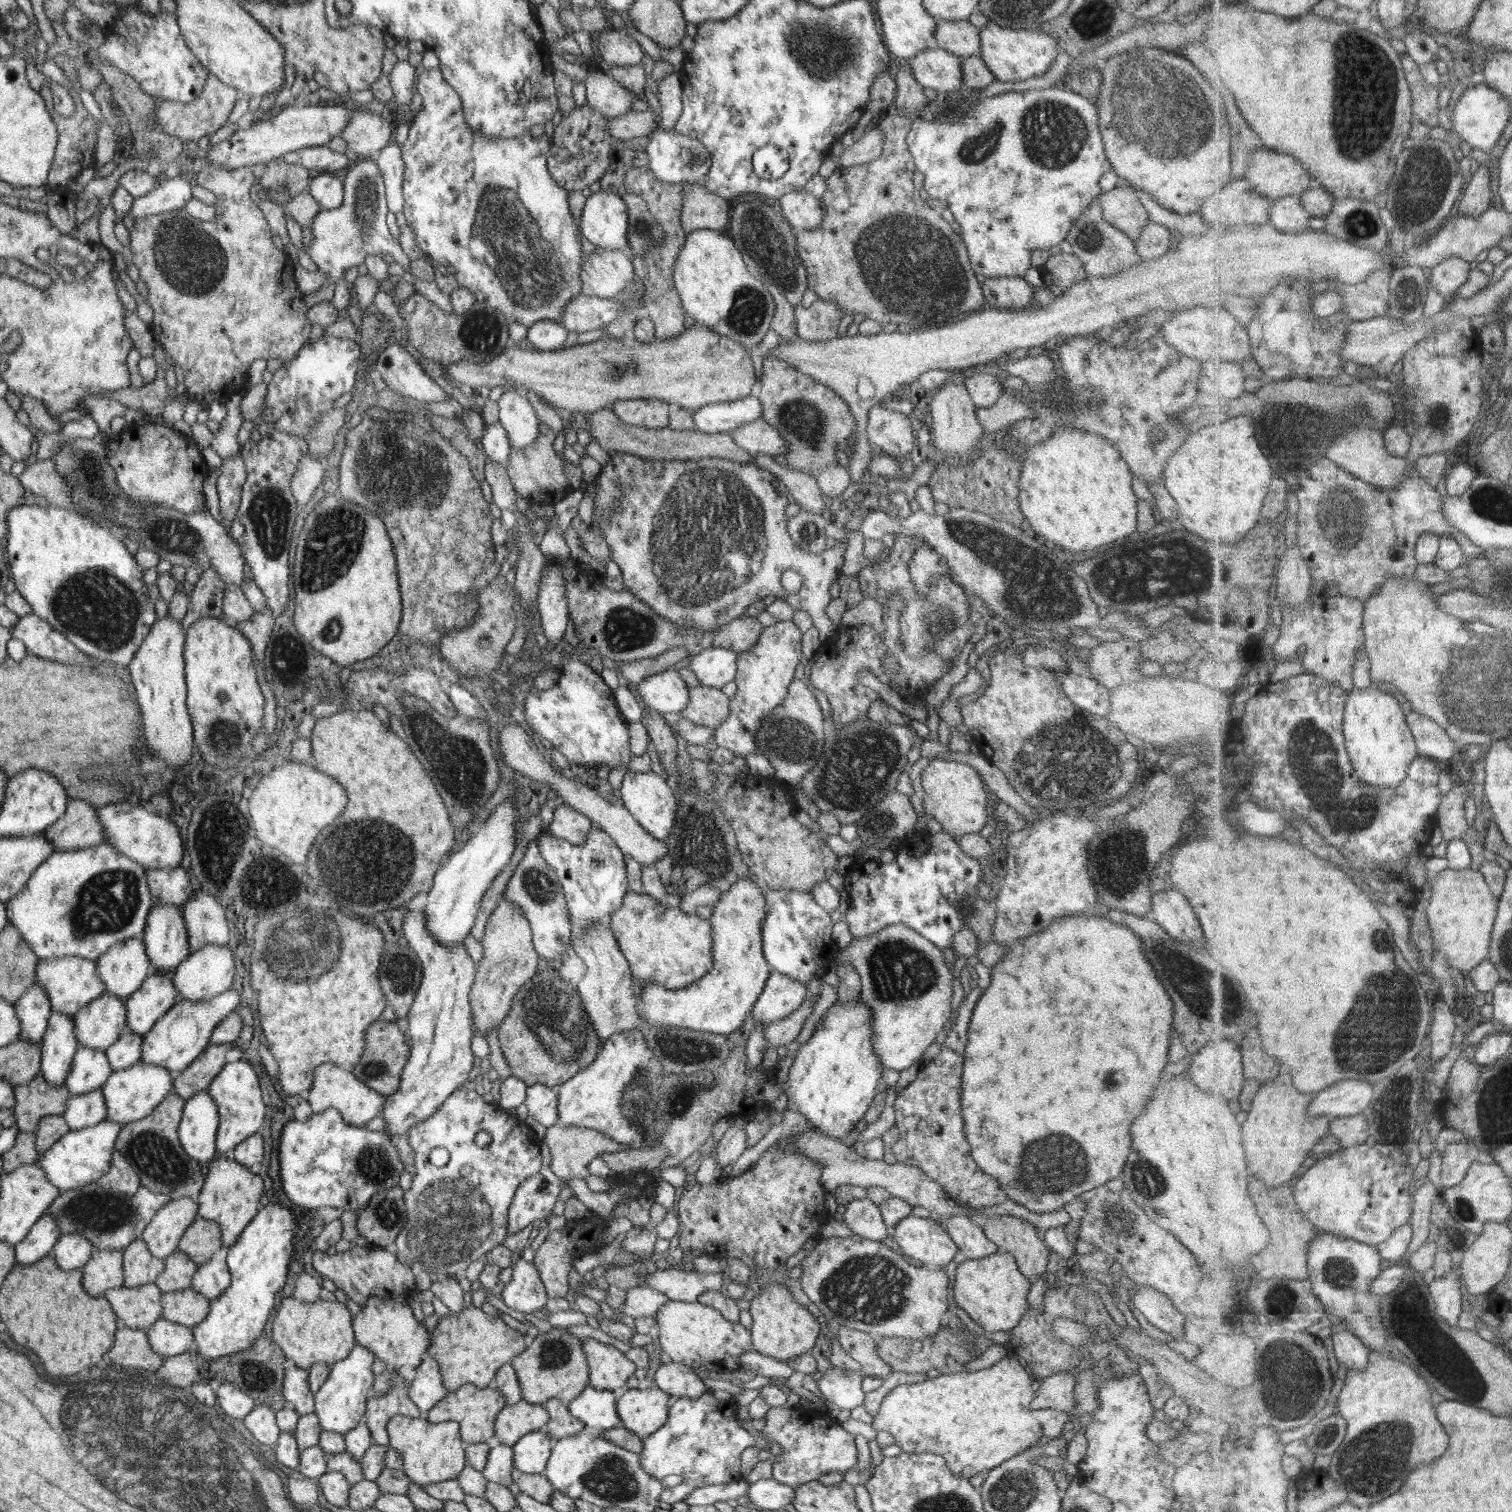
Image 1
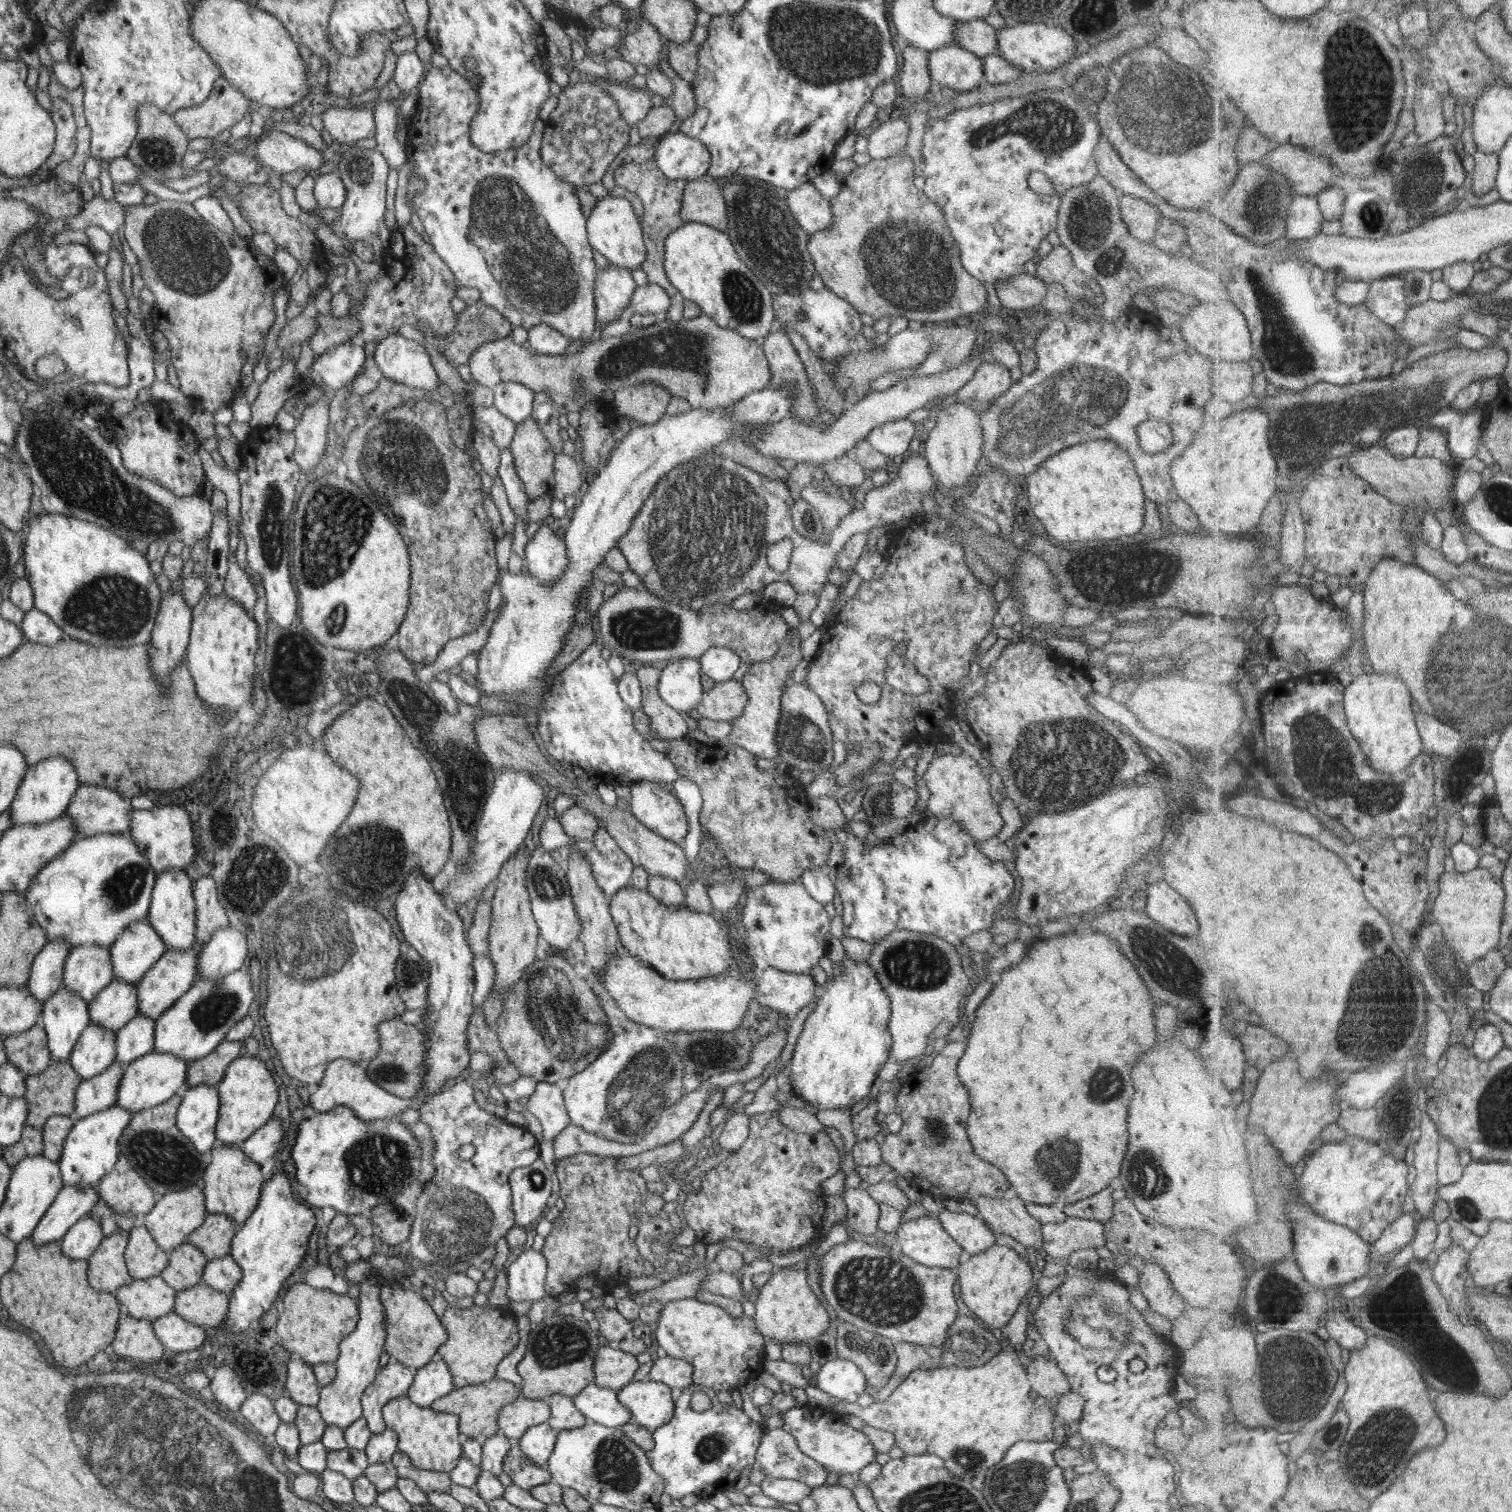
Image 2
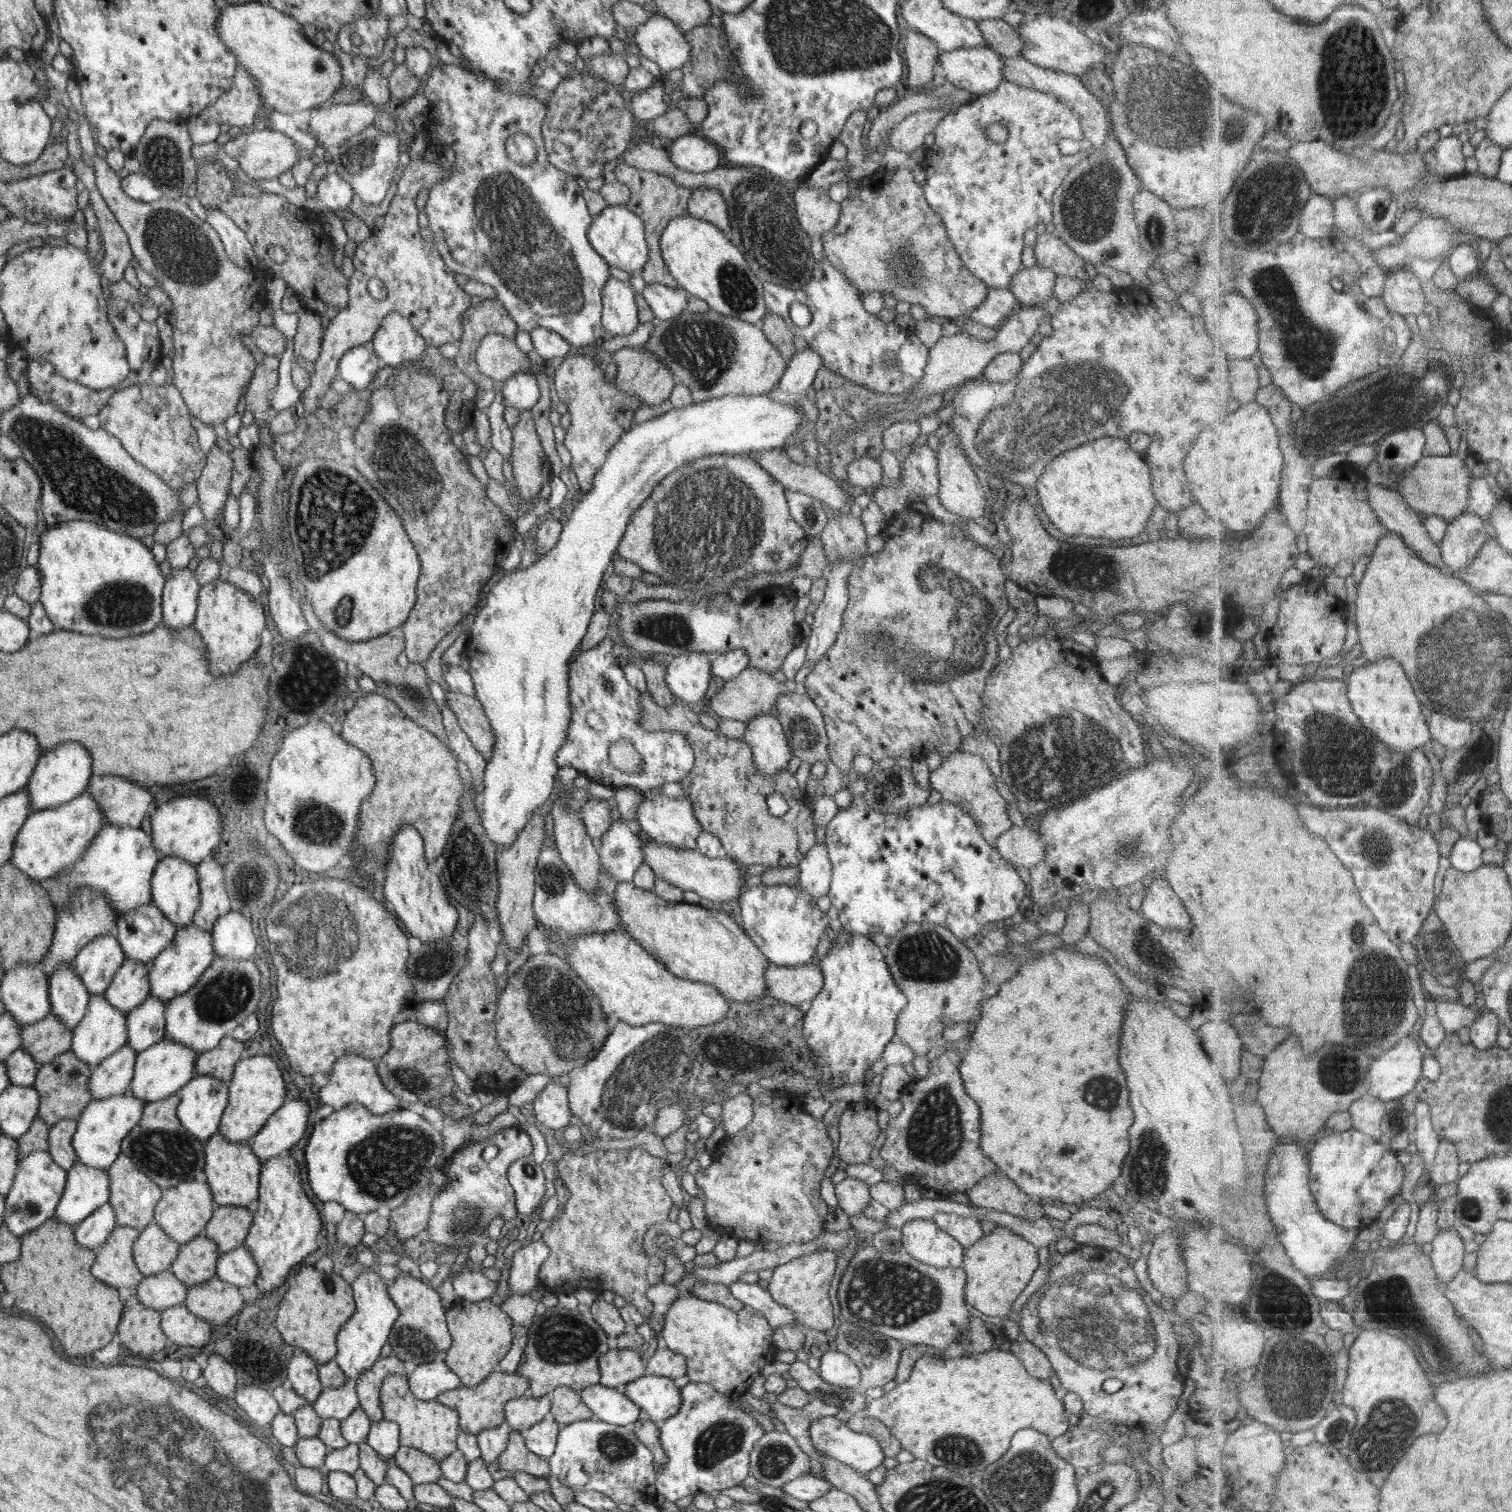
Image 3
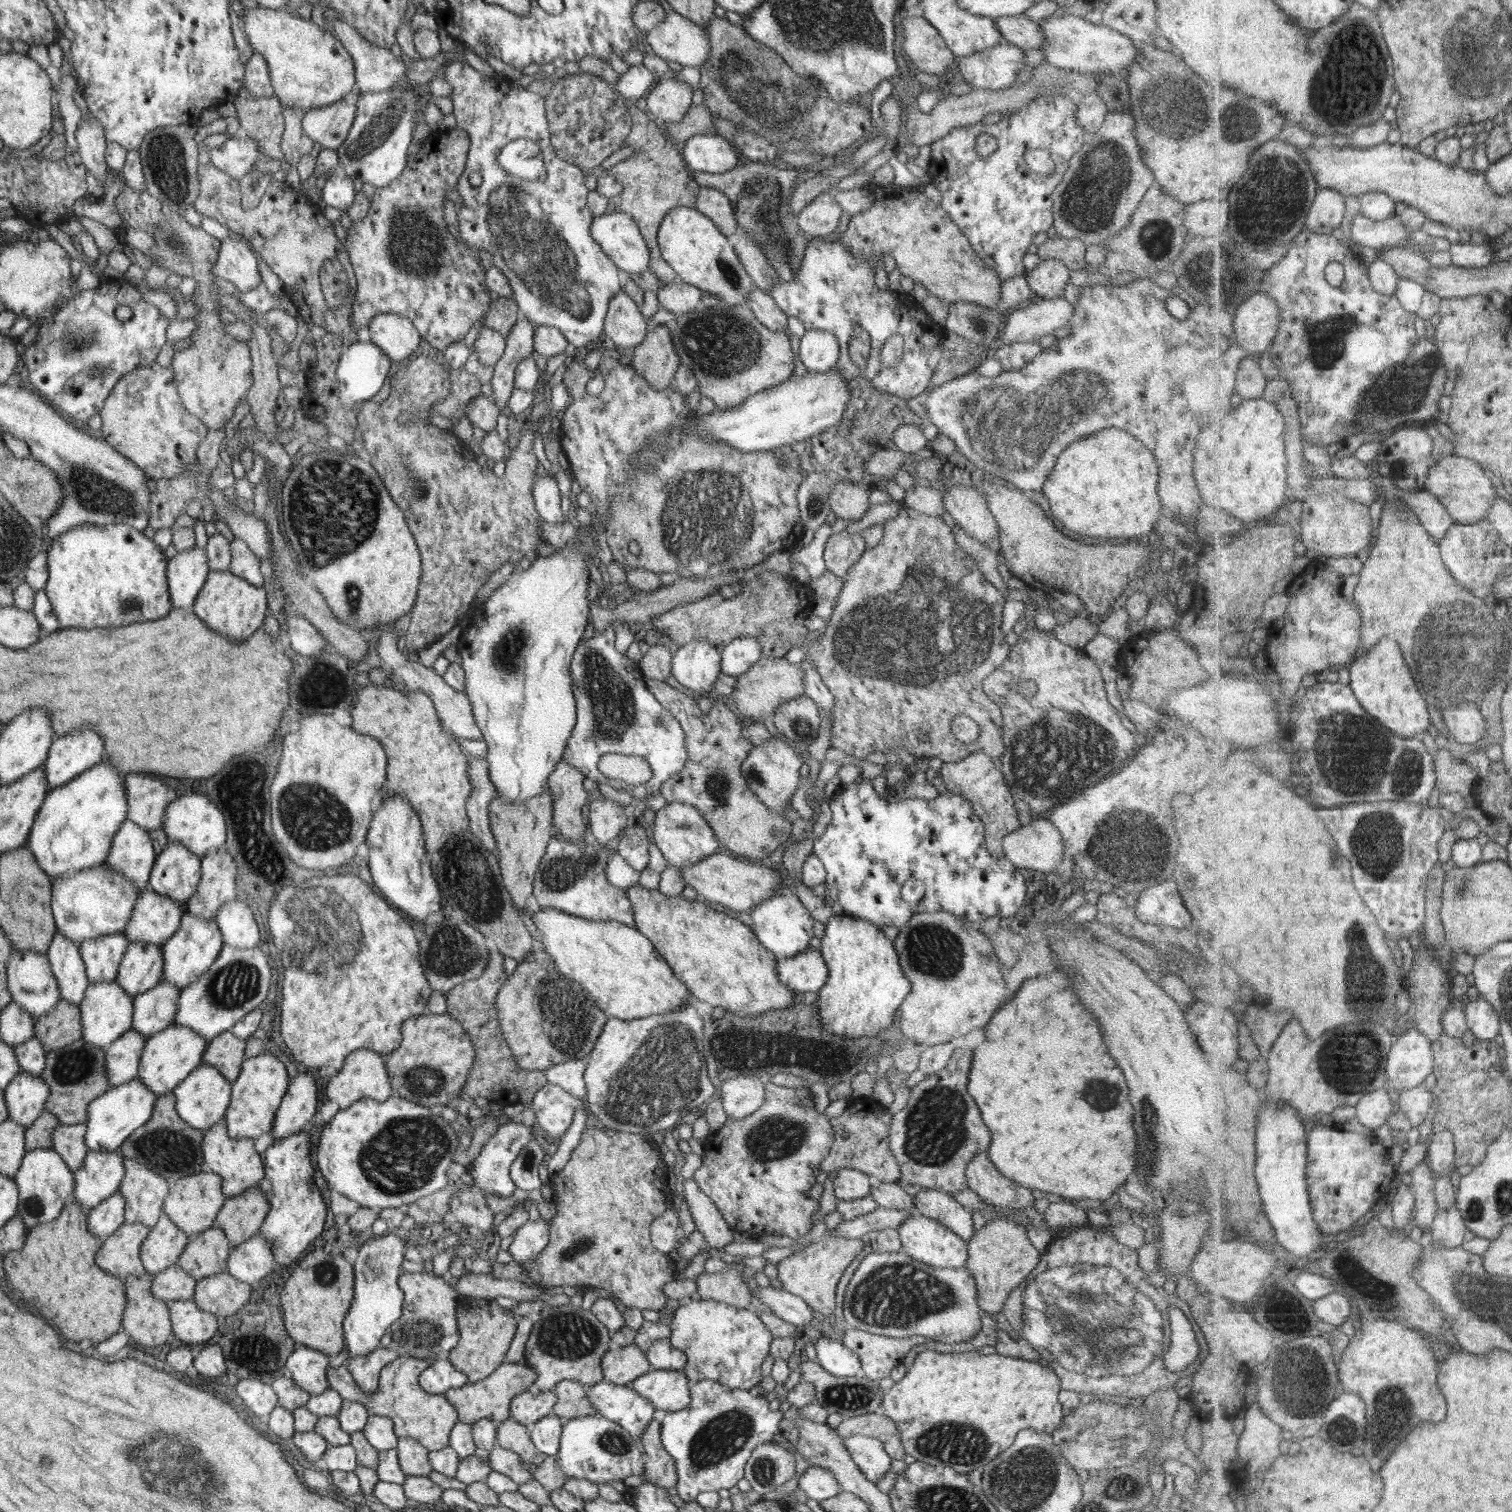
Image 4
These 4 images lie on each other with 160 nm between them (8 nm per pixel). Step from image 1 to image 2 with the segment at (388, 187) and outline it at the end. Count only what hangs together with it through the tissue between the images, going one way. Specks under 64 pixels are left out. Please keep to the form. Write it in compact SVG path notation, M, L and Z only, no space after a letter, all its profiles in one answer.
M375 100L372 112L376 121L374 146L387 158L389 168L400 168L408 158L406 143L396 139L399 110L397 103L388 100Z

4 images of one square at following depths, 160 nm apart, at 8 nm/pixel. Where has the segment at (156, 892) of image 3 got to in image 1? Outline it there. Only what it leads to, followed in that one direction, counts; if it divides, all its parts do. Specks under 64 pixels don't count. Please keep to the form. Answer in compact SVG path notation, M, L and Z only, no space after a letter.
M170 903L152 907L143 939L156 971L168 973L184 963L191 954L183 909Z

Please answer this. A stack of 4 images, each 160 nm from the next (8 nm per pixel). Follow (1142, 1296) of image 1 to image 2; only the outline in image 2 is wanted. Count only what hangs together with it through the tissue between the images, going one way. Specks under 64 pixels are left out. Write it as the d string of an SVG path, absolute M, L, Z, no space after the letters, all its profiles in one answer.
M1156 1263L1145 1264L1136 1289L1149 1302L1149 1310L1162 1314L1171 1321L1188 1308L1188 1305L1178 1296L1178 1292L1174 1292L1166 1271L1158 1268Z

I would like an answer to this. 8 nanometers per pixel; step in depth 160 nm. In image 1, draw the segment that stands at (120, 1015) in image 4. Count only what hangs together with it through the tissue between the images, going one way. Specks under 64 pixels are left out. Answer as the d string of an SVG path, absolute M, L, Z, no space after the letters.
M79 1047L65 1085L70 1096L85 1095L102 1088L112 1073L113 1068L104 1051Z

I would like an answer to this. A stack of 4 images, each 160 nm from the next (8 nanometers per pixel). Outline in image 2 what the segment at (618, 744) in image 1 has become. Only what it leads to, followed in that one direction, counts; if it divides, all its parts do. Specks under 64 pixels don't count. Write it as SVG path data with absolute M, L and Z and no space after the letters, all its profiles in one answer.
M602 642L592 643L572 661L570 666L552 678L552 686L545 693L544 706L538 718L538 731L542 737L544 750L557 760L558 764L580 766L589 776L595 776L601 786L630 784L632 782L666 783L678 780L681 775L676 771L665 750L653 747L644 737L638 734L633 723L633 710L622 700L619 693L619 678L608 668L602 658Z

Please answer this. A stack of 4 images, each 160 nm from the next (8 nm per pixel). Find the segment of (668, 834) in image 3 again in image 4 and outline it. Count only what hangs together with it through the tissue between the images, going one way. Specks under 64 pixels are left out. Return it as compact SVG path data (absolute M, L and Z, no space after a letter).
M667 803L664 808L656 812L655 825L649 830L654 834L652 843L661 850L668 864L676 867L693 864L721 850L713 828L700 811L690 804Z

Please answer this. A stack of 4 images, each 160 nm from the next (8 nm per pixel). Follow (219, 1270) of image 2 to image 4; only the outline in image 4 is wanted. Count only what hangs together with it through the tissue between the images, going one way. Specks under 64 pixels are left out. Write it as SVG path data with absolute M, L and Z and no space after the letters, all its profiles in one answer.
M254 1235L245 1243L232 1247L227 1272L236 1280L254 1287L268 1276L275 1266L273 1246L262 1235Z

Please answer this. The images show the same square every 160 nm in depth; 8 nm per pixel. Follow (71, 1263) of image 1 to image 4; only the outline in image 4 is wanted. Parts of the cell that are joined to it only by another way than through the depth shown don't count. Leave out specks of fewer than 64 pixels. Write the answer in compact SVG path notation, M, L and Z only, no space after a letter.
M116 1191L88 1211L89 1231L104 1242L125 1222L125 1196Z

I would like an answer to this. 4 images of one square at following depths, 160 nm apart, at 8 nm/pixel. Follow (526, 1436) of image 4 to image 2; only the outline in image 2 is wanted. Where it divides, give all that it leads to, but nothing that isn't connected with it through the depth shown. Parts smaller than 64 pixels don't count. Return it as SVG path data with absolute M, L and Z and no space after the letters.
M512 1441L511 1451L503 1462L503 1471L512 1479L515 1486L529 1493L532 1488L551 1482L551 1475L546 1467L535 1465L522 1452L518 1441Z

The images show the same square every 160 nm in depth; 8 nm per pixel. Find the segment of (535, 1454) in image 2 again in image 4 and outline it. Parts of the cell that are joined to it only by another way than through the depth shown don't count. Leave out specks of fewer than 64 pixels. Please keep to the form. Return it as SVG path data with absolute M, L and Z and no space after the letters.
M550 1414L529 1427L534 1446L550 1458L559 1451L559 1442L564 1420Z

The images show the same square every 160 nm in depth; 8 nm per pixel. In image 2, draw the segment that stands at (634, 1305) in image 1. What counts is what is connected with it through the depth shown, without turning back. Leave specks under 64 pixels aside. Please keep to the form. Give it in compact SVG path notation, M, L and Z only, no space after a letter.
M700 1265L696 1270L684 1275L678 1275L673 1280L662 1284L659 1288L654 1288L654 1290L630 1293L630 1298L641 1307L653 1300L666 1304L666 1302L676 1299L692 1298L700 1291L700 1280L704 1279L706 1271L708 1270Z

